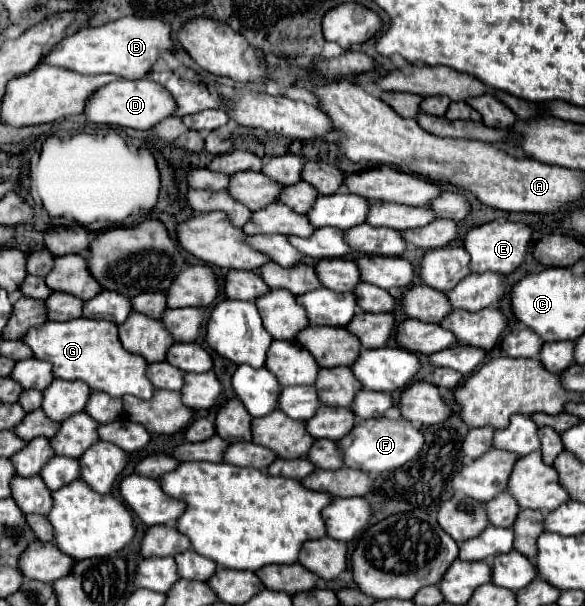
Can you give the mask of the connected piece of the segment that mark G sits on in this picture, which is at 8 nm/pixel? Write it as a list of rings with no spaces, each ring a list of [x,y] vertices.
[[[78,318],[78,320],[66,320],[66,322],[50,322],[48,326],[40,326],[40,330],[30,330],[28,338],[24,342],[32,348],[34,356],[40,360],[48,360],[54,366],[54,376],[62,380],[84,380],[92,390],[102,390],[114,398],[122,398],[126,394],[150,400],[154,396],[154,386],[146,376],[148,362],[140,354],[132,354],[124,350],[120,338],[118,338],[118,326],[110,320],[88,320],[88,318]]]

